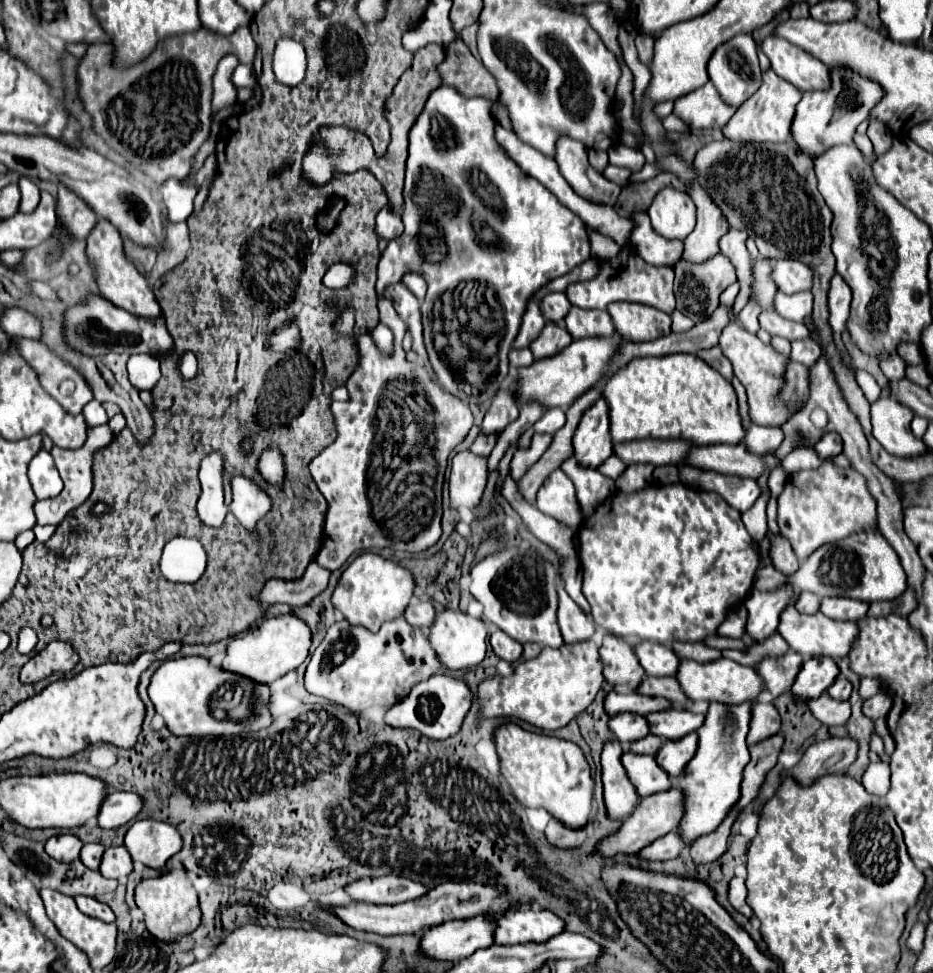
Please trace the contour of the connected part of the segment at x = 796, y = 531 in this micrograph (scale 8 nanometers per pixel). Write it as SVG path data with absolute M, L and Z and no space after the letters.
M822 463L818 469L796 471L784 483L778 501L778 527L802 563L824 543L834 543L850 533L876 527L876 501L866 489L866 481L854 469Z

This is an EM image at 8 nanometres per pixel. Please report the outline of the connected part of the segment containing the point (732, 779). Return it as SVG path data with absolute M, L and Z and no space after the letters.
M710 703L704 725L698 729L698 751L678 777L678 789L684 793L684 817L680 819L678 833L690 847L696 837L712 833L720 821L740 799L740 781L750 753L746 747L746 733L750 723L750 703L744 705L720 705Z

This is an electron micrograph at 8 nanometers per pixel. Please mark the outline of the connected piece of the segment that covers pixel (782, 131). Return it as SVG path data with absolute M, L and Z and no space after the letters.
M768 69L762 77L760 89L744 101L744 105L738 107L734 117L728 121L728 125L722 127L722 133L730 141L770 141L770 143L784 143L790 137L792 129L792 117L796 115L796 105L802 99L802 91L778 77L772 69Z

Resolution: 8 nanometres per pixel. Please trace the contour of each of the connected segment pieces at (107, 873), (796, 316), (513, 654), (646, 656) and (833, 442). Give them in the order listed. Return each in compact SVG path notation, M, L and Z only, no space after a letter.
M124 845L120 847L108 847L102 857L100 873L106 879L126 879L132 873L132 857Z
M802 291L802 293L794 293L794 295L786 295L780 293L776 297L776 311L790 321L800 321L804 323L810 315L812 315L812 305L814 305L814 297L810 291Z
M494 631L494 633L490 635L490 645L492 645L494 653L496 653L500 659L508 661L508 663L518 661L520 655L522 655L522 645L520 645L518 641L514 641L512 637L508 637L506 633L502 633L502 631Z
M648 641L638 643L636 655L646 675L652 675L652 677L676 675L676 669L680 667L680 659L676 657L676 653L670 647L664 647L660 643L648 643Z
M828 432L816 445L816 451L820 457L834 457L842 453L843 442L841 437L835 432Z

